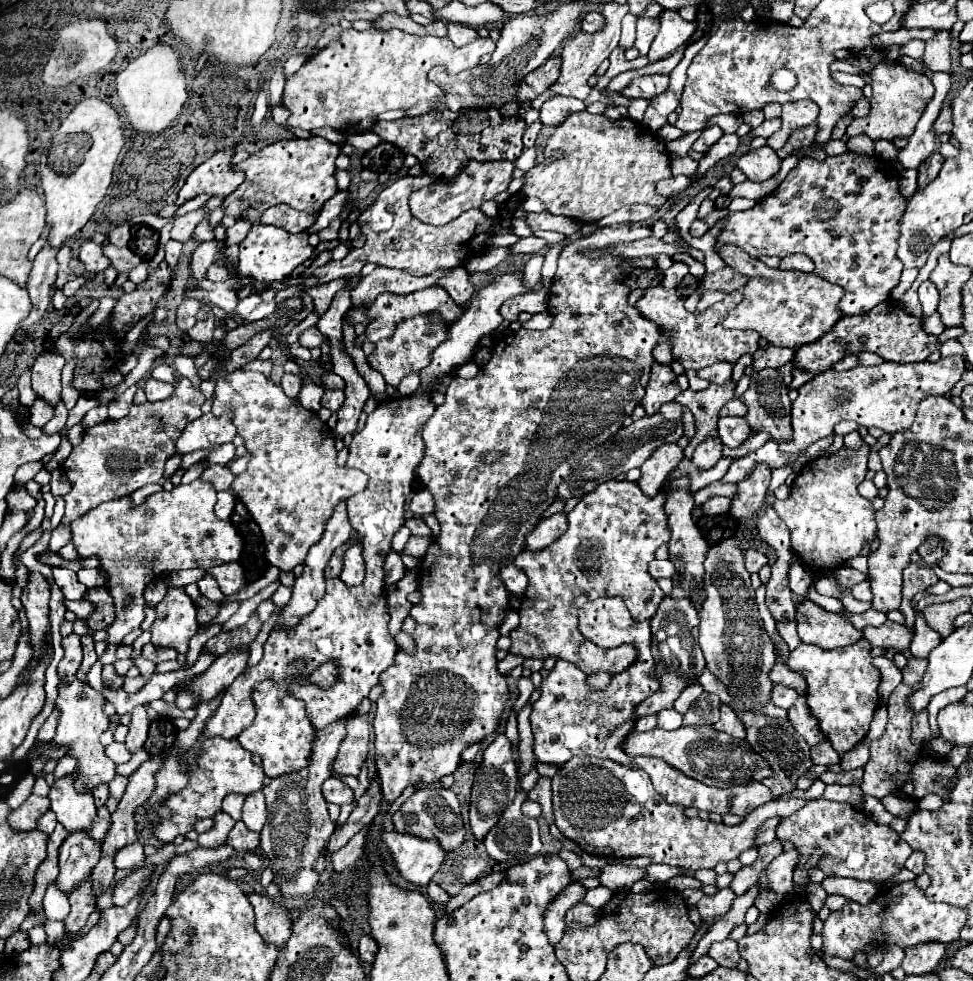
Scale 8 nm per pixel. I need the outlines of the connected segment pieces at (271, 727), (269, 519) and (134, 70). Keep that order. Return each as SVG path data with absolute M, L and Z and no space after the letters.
M261 682L253 688L253 702L257 706L257 716L251 726L247 726L239 734L239 744L253 752L259 754L263 760L263 770L267 776L275 778L281 774L295 772L303 766L307 766L309 752L311 752L311 742L315 738L315 728L307 720L305 714L305 702L293 698L283 686L277 686L273 682Z
M235 370L217 380L211 412L215 416L221 416L227 412L227 408L233 410L233 424L237 426L239 436L245 438L245 448L251 452L247 470L233 480L231 492L245 504L247 510L251 510L253 520L261 528L269 564L289 572L297 564L303 564L303 558L307 558L307 550L321 540L325 522L331 516L335 504L343 496L353 496L359 490L365 490L367 474L363 474L361 470L339 468L335 464L337 450L333 444L333 432L327 428L327 424L321 422L315 412L303 408L299 398L289 398L281 390L281 386L273 384L259 372Z
M157 44L117 76L117 96L133 134L159 134L181 114L187 92L185 76L179 68L179 52L171 44Z

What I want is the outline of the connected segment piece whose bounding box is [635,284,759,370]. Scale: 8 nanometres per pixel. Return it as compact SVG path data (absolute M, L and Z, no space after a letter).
M663 284L655 288L647 288L641 300L635 304L635 308L651 322L655 322L661 330L667 330L671 334L671 350L673 360L677 360L687 370L701 370L705 366L711 366L713 362L727 360L737 362L745 352L755 352L759 348L759 334L755 330L725 330L723 320L731 308L735 308L741 302L741 292L731 292L723 302L707 308L701 314L693 314L685 310L685 298L679 298L673 290L667 290Z

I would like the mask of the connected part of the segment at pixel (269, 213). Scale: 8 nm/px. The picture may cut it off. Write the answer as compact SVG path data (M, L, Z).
M277 204L277 206L271 206L269 210L263 212L261 222L281 226L281 228L295 234L295 232L303 232L303 230L311 228L311 224L315 222L315 216L305 214L305 212L297 212L287 204Z

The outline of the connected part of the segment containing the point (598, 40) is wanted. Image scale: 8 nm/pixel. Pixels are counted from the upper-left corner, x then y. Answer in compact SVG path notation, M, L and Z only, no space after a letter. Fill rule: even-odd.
M607 2L601 6L601 14L605 16L607 24L603 30L595 32L595 34L577 34L573 38L567 40L565 48L563 48L563 66L561 66L561 76L559 80L551 86L551 90L555 94L563 94L563 96L575 96L575 98L581 98L581 100L587 100L589 94L591 94L591 86L589 86L589 76L595 74L595 70L599 68L599 64L609 58L611 50L617 48L617 42L619 42L619 36L621 36L621 18L629 12L629 6L627 4L617 4L617 2Z

